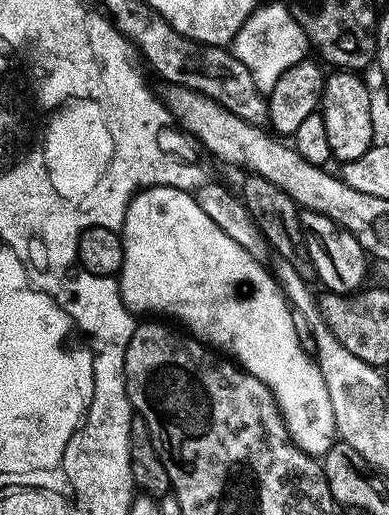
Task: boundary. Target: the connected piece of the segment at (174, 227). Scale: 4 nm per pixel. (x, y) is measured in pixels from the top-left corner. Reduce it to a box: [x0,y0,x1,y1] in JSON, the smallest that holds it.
[117,186,337,456]

